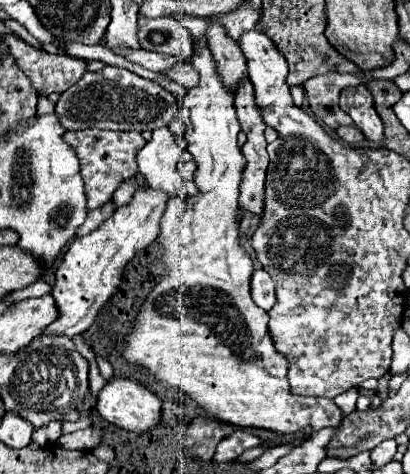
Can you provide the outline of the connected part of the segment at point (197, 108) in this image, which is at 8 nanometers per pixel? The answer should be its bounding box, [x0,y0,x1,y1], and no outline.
[123,46,343,436]

